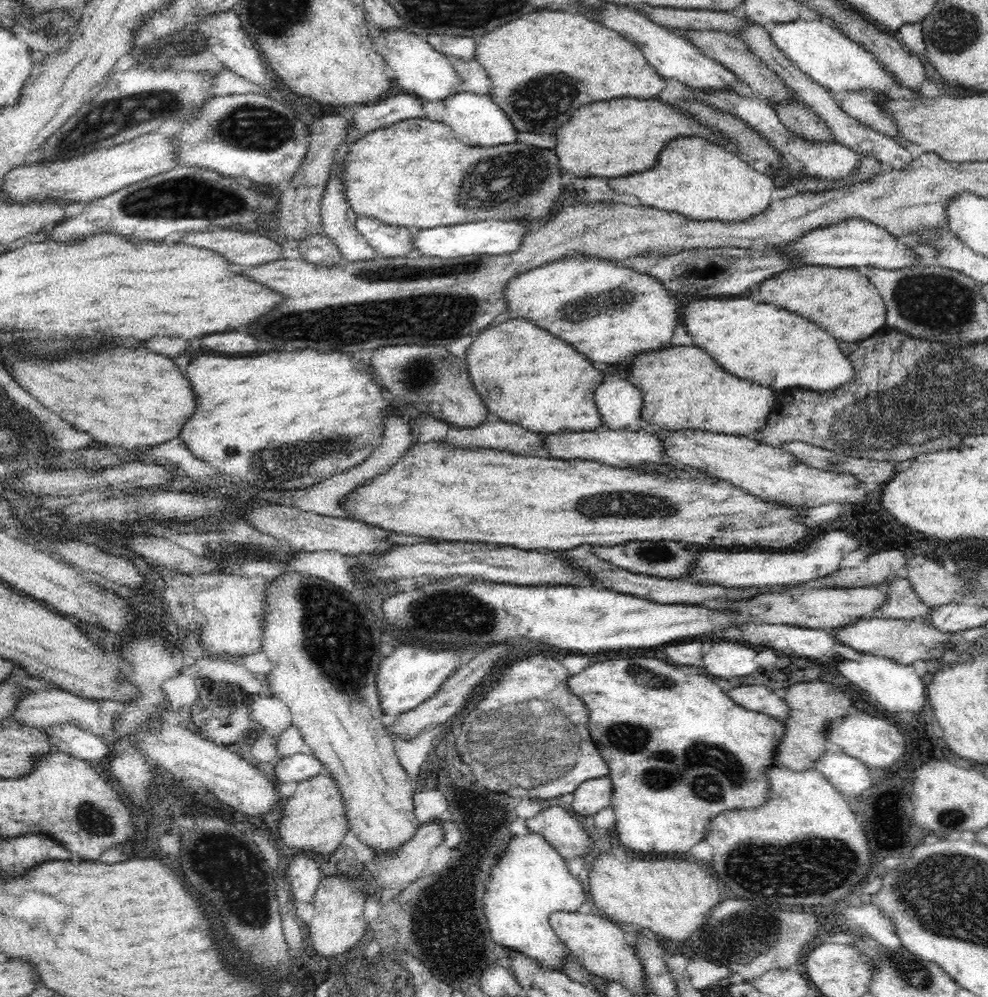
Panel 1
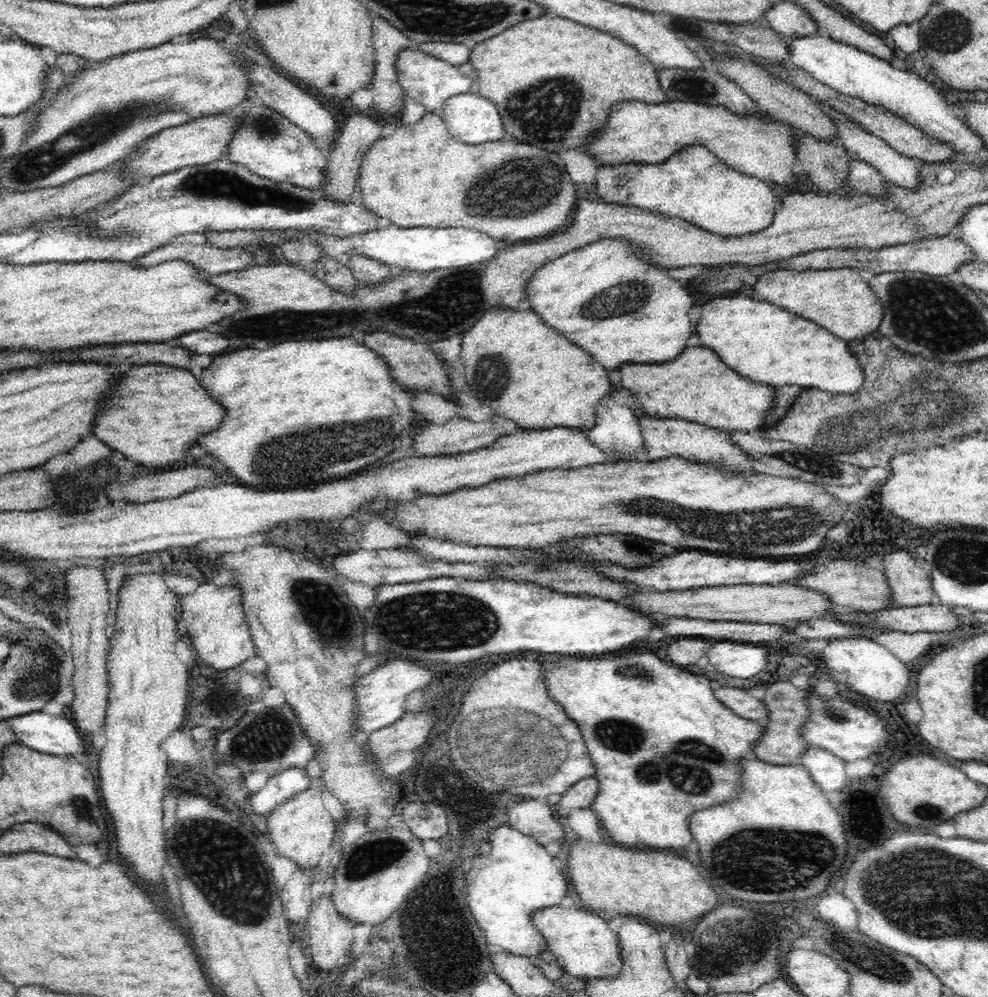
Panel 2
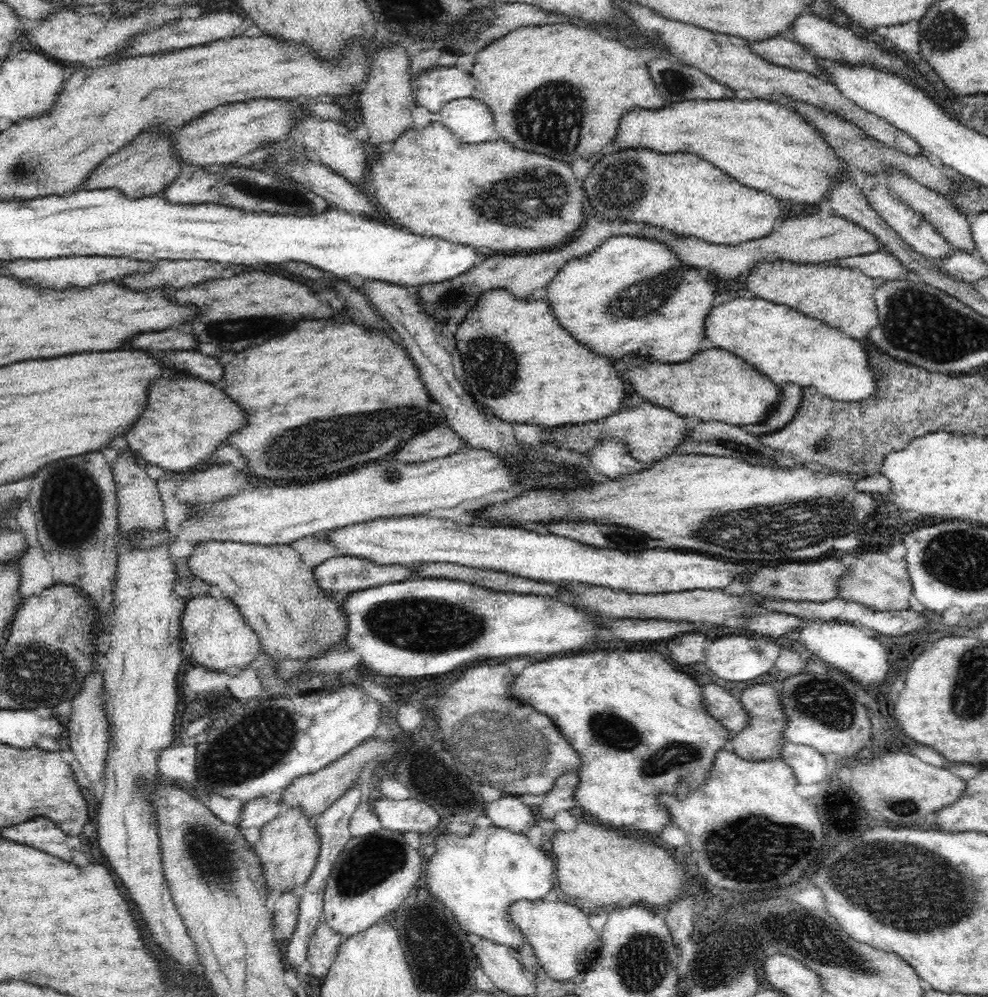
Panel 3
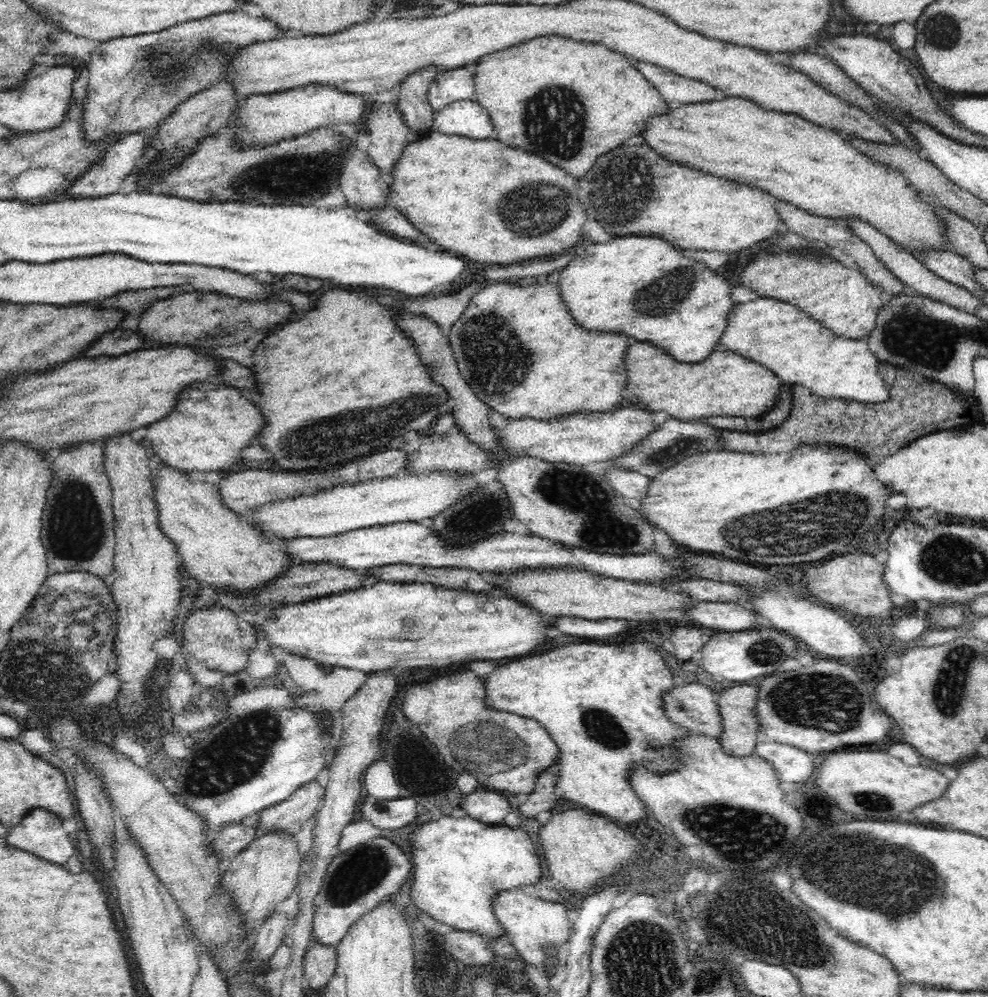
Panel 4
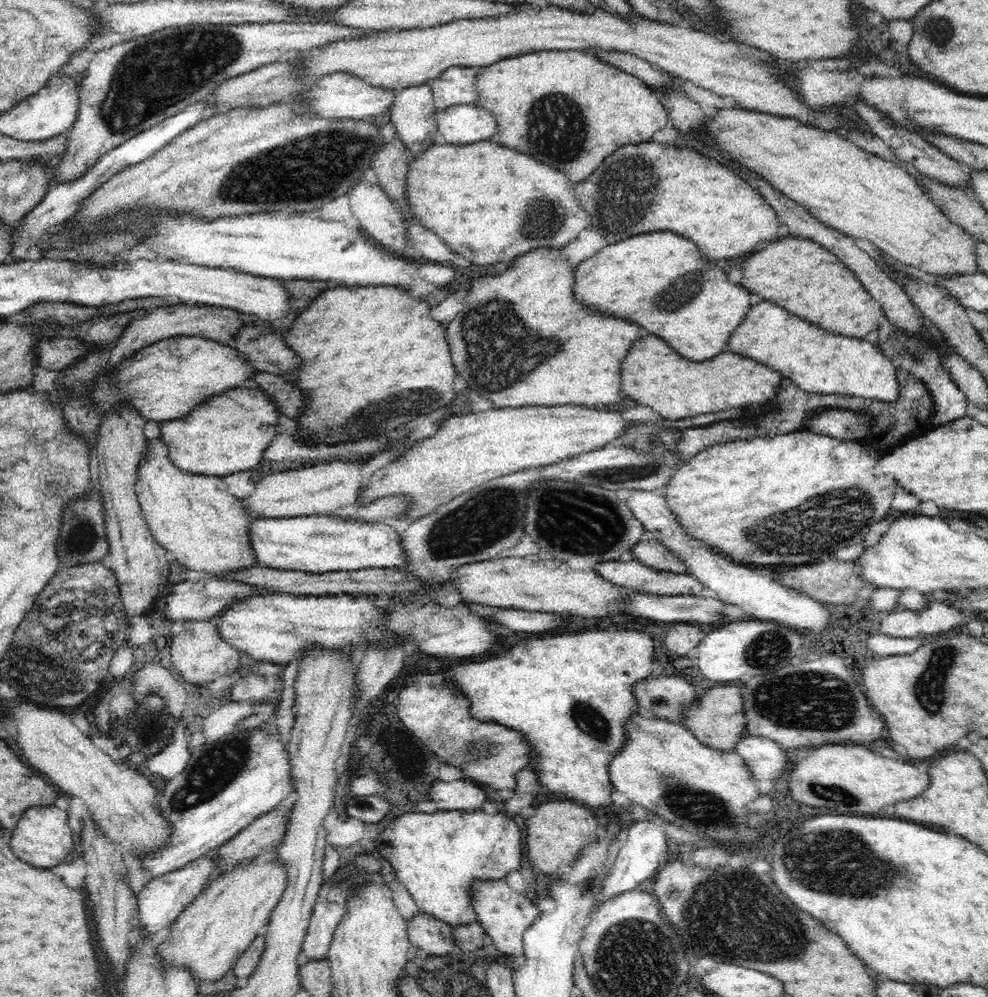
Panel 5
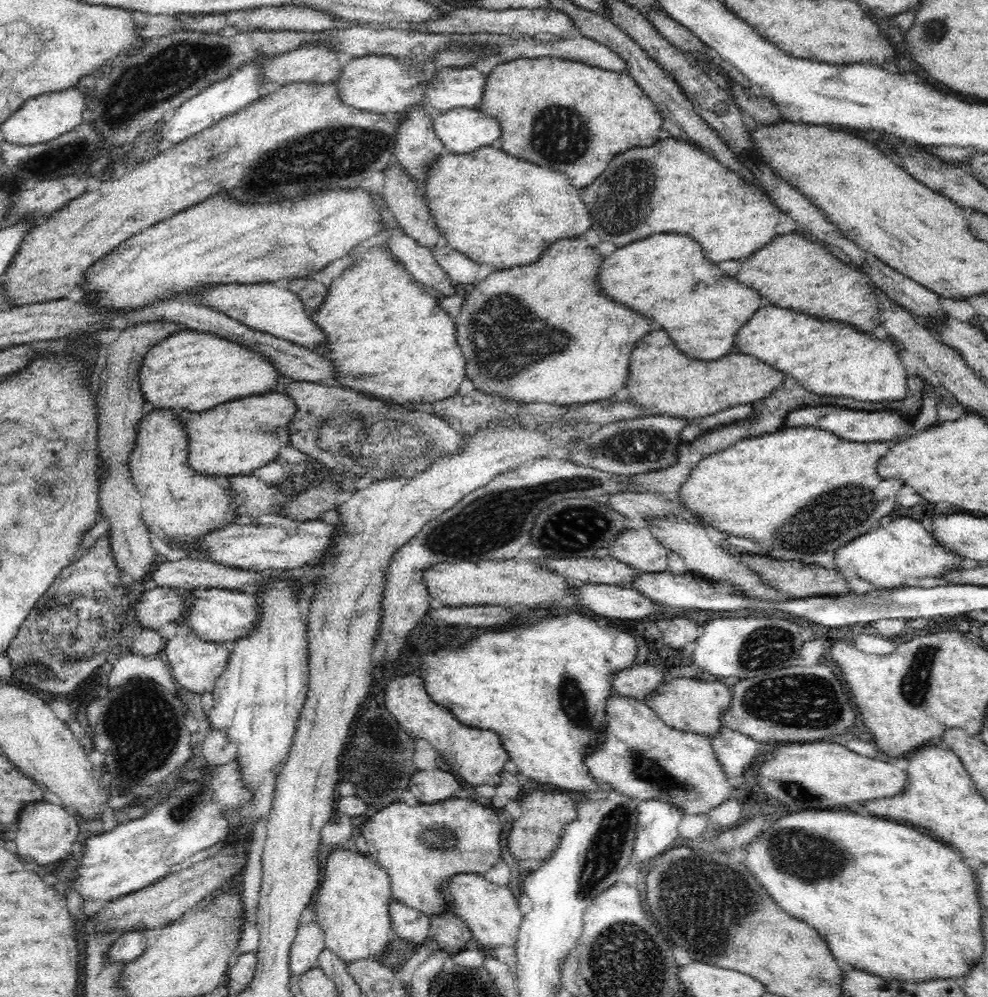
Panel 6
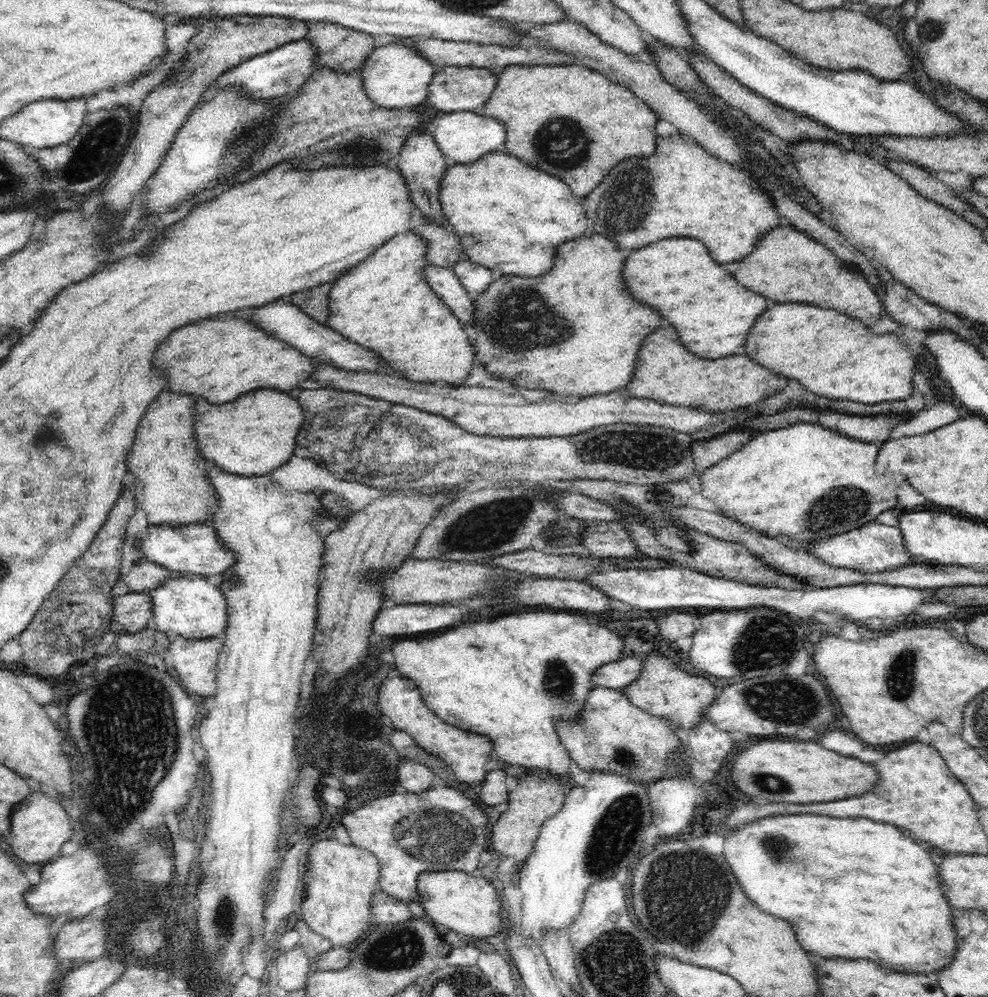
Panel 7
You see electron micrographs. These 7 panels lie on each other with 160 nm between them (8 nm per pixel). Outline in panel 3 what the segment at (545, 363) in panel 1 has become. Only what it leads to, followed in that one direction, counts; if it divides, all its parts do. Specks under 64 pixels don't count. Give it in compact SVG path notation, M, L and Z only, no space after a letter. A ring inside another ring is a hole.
M506 289L488 291L480 296L477 306L457 326L455 339L462 355L471 395L499 419L511 423L538 424L552 428L605 419L618 413L630 390L624 390L624 378L618 374L616 366L610 364L610 360L594 356L592 350L578 344L574 336L570 336L555 322L550 303L542 296L530 300L514 300L514 295Z

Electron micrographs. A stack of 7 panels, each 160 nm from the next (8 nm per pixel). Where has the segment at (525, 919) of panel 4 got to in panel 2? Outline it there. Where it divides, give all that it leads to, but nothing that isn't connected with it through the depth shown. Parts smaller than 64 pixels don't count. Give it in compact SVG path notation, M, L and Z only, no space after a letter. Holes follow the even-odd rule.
M560 905L534 911L533 925L543 934L546 948L570 976L597 979L618 976L624 961L616 931L608 927L607 918L588 909L562 908Z

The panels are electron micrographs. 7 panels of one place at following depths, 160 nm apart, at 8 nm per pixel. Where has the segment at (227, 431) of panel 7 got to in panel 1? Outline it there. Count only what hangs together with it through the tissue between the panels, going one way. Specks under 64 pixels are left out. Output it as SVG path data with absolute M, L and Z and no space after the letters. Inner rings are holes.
M6 332L10 336L4 336L2 348L6 350L6 362L10 372L16 376L18 384L26 388L42 406L48 408L72 424L76 430L88 432L102 445L118 446L124 450L142 450L148 446L158 446L168 440L178 438L178 432L182 432L183 424L190 420L195 408L195 393L188 379L178 369L174 360L152 352L145 344L136 344L130 348L124 346L110 346L102 348L98 352L90 354L78 354L68 356L62 360L32 360L10 354L12 344L16 344L16 338L12 332Z

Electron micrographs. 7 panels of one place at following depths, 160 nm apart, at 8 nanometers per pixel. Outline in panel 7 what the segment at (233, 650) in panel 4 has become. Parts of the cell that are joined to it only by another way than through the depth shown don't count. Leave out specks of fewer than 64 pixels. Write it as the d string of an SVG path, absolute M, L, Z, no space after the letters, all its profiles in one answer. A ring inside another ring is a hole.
M219 635L198 640L171 636L167 653L172 654L172 666L187 693L214 696L217 691L217 663L224 639L225 636Z

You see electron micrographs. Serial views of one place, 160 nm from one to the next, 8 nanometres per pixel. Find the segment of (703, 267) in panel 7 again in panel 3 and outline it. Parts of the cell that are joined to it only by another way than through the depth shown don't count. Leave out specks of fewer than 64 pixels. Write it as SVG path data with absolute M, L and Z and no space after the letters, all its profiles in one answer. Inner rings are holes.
M618 235L607 238L590 254L568 260L544 286L541 296L550 303L555 322L560 322L586 348L612 360L624 354L646 354L666 364L672 360L690 360L694 352L702 350L700 342L706 338L706 316L714 306L716 284L701 270L686 267L664 244Z

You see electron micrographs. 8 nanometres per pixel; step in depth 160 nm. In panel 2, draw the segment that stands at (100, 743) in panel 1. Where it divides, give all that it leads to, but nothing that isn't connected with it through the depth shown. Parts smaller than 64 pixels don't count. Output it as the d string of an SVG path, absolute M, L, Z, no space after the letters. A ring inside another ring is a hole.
M36 711L4 721L14 730L14 736L22 745L38 752L56 756L92 752L90 743L86 743L72 719L66 716Z

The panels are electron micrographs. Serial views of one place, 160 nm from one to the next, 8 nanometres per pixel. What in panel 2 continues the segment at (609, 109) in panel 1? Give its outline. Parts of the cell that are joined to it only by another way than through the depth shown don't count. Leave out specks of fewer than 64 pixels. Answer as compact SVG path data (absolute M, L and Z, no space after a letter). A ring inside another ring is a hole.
M630 100L630 101L622 101L616 102L616 106L612 108L612 112L610 112L610 120L608 120L608 124L606 124L606 130L600 134L600 136L596 136L596 138L592 138L586 146L584 146L584 150L590 150L592 154L596 154L598 156L598 160L602 162L602 164L660 164L662 161L668 160L672 154L679 152L680 149L684 149L685 147L691 145L702 145L702 147L706 147L706 149L710 150L714 154L714 156L718 157L722 162L725 162L729 165L730 168L736 168L738 172L746 174L746 176L757 177L758 179L766 182L766 184L770 185L778 185L785 186L788 190L798 191L798 187L801 185L801 180L799 180L801 173L799 170L794 170L793 165L797 162L798 155L797 153L797 142L795 142L795 132L790 125L786 125L784 122L775 119L774 117L770 117L766 115L766 118L762 118L761 116L736 116L732 112L728 111L726 108L722 106L711 107L703 104L691 103L688 101L670 101L665 100L660 104L648 104L646 102L642 102L639 100Z

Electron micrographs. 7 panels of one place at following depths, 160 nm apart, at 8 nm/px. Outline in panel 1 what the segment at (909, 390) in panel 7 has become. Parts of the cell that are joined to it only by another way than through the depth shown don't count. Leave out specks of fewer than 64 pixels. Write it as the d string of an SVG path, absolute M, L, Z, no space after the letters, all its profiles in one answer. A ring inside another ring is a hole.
M708 298L708 300L692 300L684 306L684 322L694 338L694 344L704 348L724 370L732 372L738 378L772 386L772 388L802 388L815 392L827 392L840 388L850 382L854 376L854 365L838 348L838 340L828 332L822 332L810 320L796 316L788 310L776 308L772 304L758 304L750 298Z

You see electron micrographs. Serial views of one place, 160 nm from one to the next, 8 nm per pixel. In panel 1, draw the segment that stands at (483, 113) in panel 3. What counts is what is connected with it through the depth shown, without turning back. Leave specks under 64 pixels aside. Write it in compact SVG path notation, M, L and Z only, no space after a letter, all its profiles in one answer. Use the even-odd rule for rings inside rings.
M461 92L443 100L444 112L441 122L446 124L456 134L458 140L470 146L494 147L500 144L514 144L516 130L514 122L506 116L499 104L496 104L490 96L478 93Z

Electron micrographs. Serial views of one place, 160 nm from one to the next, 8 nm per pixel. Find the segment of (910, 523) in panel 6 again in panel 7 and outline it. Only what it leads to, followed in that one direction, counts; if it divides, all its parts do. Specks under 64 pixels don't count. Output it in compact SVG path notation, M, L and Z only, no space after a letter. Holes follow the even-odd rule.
M870 521L864 527L841 535L818 539L816 543L811 544L808 552L836 568L851 568L870 575L875 572L893 571L919 561L906 550L905 539L898 525L887 526L877 521Z

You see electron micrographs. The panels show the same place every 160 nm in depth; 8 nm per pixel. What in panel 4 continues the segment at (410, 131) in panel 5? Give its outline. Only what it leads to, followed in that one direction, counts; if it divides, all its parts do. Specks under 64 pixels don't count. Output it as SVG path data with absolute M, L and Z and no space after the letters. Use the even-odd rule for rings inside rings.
M424 66L418 72L414 70L414 74L404 78L400 85L397 109L402 113L406 127L414 131L418 138L431 132L435 113L427 102L427 92L442 70L438 66Z

